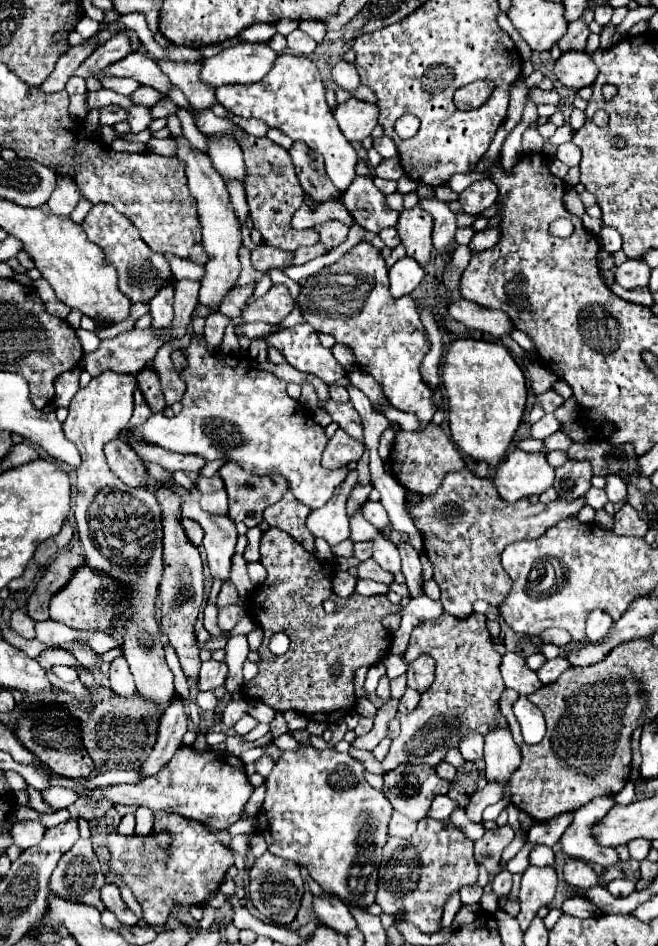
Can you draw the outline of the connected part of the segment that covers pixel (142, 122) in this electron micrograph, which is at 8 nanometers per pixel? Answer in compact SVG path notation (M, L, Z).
M105 89L101 91L103 99L107 101L117 101L119 107L127 109L127 122L131 125L131 133L139 133L139 131L145 131L153 117L151 117L151 109L147 105L139 105L139 103L133 103L129 97L125 95L119 95L119 93L107 93Z

